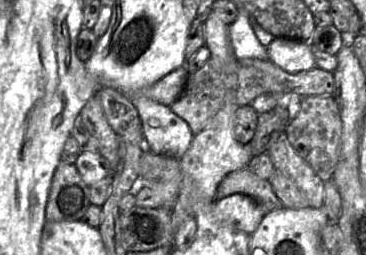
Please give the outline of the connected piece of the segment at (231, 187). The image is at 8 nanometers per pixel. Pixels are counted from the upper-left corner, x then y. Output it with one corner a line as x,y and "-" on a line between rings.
248,168
227,174
217,187
216,199
236,193
253,198
267,213
283,207
269,181
261,179

